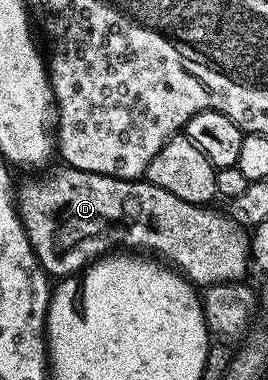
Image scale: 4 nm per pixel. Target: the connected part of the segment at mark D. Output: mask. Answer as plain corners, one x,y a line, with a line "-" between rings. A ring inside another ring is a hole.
66,164
60,165
60,170
55,170
52,174
47,174
44,178
31,178
28,180
27,183
24,184
23,187
18,187
17,190
17,205
19,207
19,219
23,222
23,227
25,228
25,232
29,236
29,244
31,245
31,250
37,256
37,260
39,261
39,267
48,274
52,279
55,280
67,280
70,279
72,276
78,275
80,272
87,269
88,265
92,262
98,262
100,258
118,251
122,248
124,251
127,252
146,252
148,255
151,256
158,256
166,265
174,268
178,273
182,274
184,278
187,279
188,282
194,284
196,287
199,288
206,288
208,286
216,286
217,284
221,284
222,282
238,282
240,280
246,279
247,277
247,270
250,269
250,235
248,231
244,229
244,227
238,224
232,224
230,221
229,223
226,222
225,219
222,218
221,215
218,214
217,211
211,210
215,208
208,208
207,206
198,206
197,204
189,204
185,200
181,200
181,196
173,196
173,192
165,192
165,188
157,188
157,184
153,184
152,182
146,180
136,180
134,178
114,178
113,176
105,176
104,174
98,174
97,172
85,172
84,170
78,170
77,168
73,168
72,166
68,166

